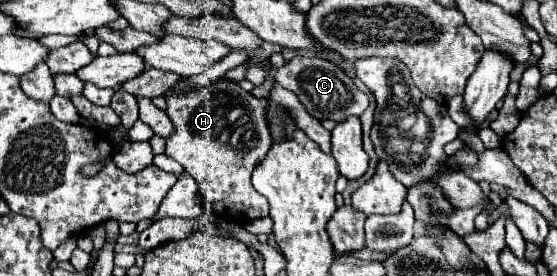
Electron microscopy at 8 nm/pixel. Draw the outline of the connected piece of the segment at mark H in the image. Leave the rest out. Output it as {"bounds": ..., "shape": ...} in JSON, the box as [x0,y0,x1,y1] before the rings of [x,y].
{"bounds":[165,78,271,222],"shape":[[[181,78],[175,84],[175,90],[169,90],[165,96],[167,108],[165,114],[173,122],[173,134],[167,138],[165,154],[177,160],[199,184],[199,190],[207,202],[207,206],[215,212],[215,216],[223,220],[237,220],[237,222],[251,222],[255,218],[269,216],[267,200],[253,188],[251,172],[255,166],[265,158],[267,150],[271,148],[271,130],[267,126],[267,100],[253,96],[251,92],[243,90],[239,82],[227,82],[227,78],[215,80],[211,86],[201,90],[187,90],[187,82]]]}

